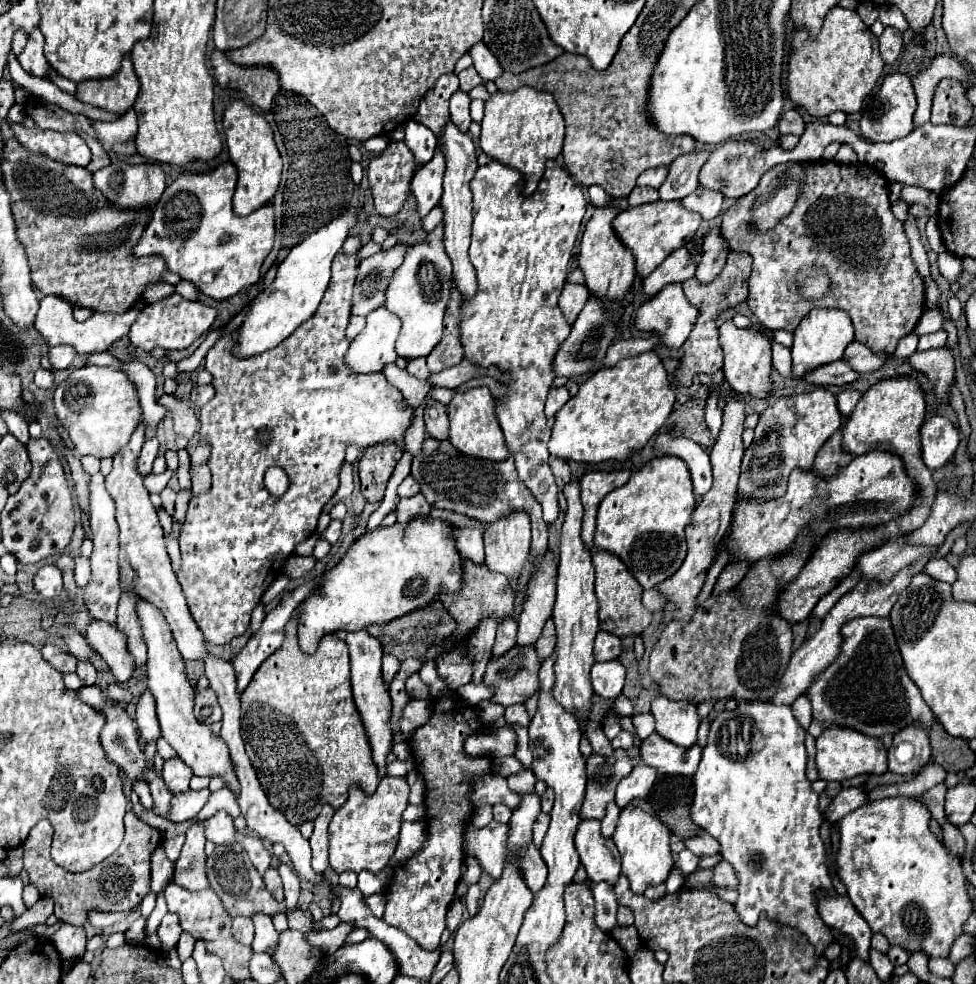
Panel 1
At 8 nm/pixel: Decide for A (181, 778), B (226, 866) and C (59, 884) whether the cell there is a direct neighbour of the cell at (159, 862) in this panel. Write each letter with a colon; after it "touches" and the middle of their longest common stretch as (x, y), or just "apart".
A: apart
B: apart
C: touches (149, 867)

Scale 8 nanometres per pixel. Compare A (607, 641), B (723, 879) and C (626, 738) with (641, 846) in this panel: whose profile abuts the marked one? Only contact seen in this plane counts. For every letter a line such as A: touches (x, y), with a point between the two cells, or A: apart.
A: apart
B: apart
C: apart

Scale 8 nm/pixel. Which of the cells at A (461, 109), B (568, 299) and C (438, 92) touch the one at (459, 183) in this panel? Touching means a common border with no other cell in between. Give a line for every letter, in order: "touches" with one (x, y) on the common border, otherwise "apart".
A: touches (458, 128)
B: apart
C: touches (443, 129)

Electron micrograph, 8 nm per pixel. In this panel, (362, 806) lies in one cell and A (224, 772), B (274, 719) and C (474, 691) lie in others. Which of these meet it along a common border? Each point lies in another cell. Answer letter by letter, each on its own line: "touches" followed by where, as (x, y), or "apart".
A: apart
B: touches (361, 789)
C: apart

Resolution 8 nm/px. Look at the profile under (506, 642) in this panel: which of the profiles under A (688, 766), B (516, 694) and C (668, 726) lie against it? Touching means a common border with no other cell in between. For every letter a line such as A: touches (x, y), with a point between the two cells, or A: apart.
A: apart
B: touches (503, 654)
C: apart

